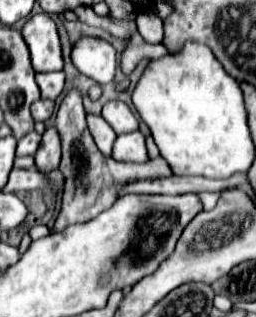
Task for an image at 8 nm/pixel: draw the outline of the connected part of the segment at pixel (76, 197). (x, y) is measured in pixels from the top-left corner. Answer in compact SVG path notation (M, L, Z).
M73 88L63 98L57 118L55 118L57 130L61 130L61 146L63 146L63 158L61 158L61 172L65 176L65 190L63 190L63 206L59 212L59 218L55 222L55 230L63 230L65 226L87 222L89 218L95 218L103 210L107 210L117 200L117 186L123 186L129 180L135 178L153 178L153 176L169 176L171 170L163 158L149 160L145 164L131 164L131 162L117 162L113 158L105 158L87 128L87 112L83 106L83 94Z

